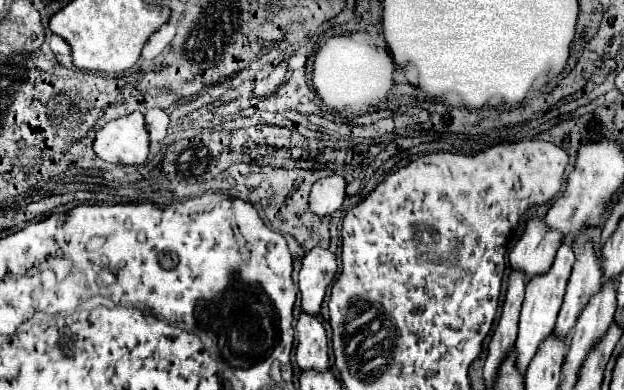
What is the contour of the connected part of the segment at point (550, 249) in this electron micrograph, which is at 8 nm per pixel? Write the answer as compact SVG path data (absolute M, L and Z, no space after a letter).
M534 218L526 224L522 238L510 252L510 264L514 270L524 272L526 280L542 276L542 272L550 270L560 244L562 236L550 230L544 220Z

